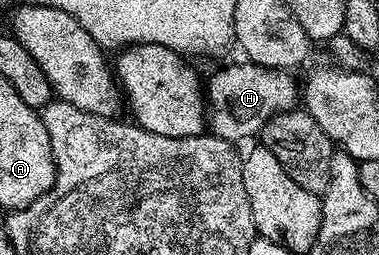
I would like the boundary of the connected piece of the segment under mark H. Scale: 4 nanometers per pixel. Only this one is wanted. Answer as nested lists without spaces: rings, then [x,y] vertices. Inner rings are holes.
[[[242,61],[239,67],[220,68],[214,75],[218,83],[211,87],[209,84],[208,87],[208,111],[212,116],[213,134],[219,139],[231,141],[250,139],[253,135],[255,138],[262,132],[266,122],[287,106],[284,96],[274,96],[274,87],[281,85],[282,77],[281,70],[271,70],[249,61]]]

